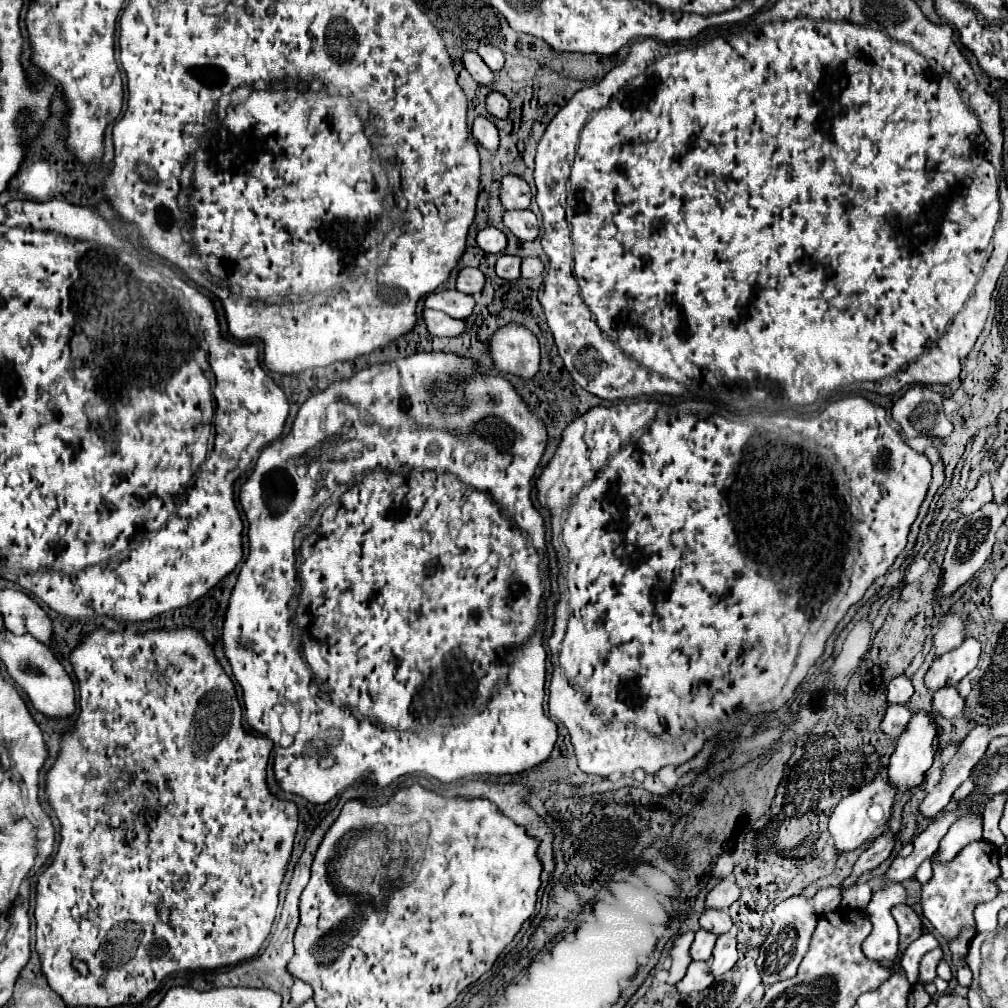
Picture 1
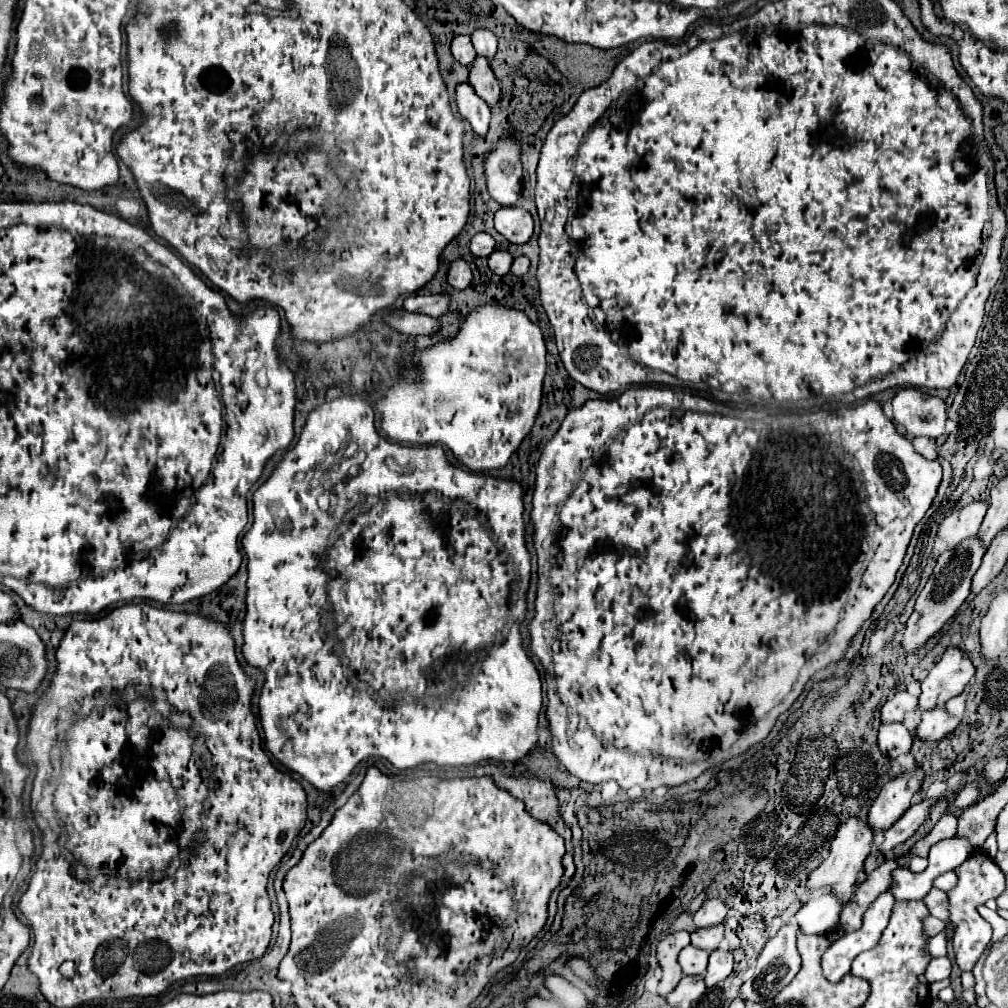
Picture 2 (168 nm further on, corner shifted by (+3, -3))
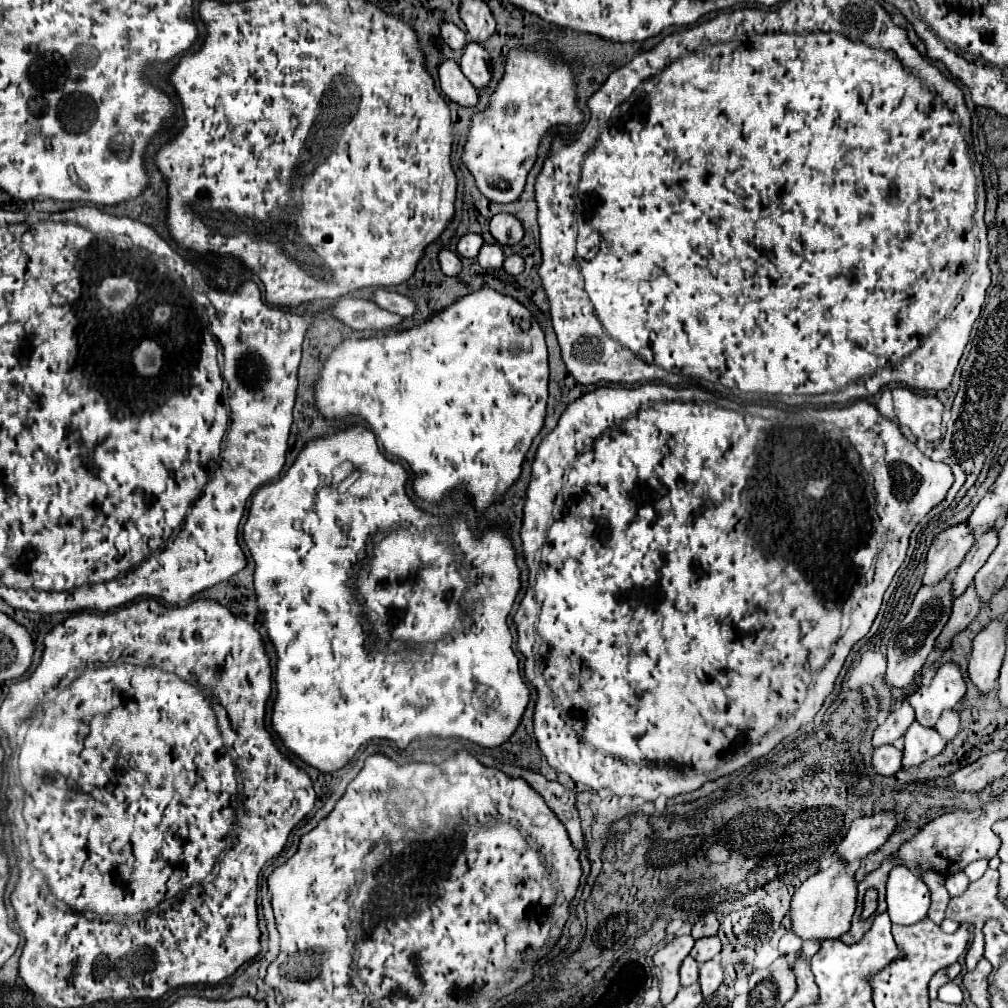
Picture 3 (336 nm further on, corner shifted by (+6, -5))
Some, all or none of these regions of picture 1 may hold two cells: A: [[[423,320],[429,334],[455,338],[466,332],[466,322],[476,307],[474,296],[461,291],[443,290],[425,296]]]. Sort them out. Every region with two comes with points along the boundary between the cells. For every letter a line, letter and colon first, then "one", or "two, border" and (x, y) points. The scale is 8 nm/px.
A: two, border (426, 308), (434, 308), (445, 312), (449, 316), (464, 320)

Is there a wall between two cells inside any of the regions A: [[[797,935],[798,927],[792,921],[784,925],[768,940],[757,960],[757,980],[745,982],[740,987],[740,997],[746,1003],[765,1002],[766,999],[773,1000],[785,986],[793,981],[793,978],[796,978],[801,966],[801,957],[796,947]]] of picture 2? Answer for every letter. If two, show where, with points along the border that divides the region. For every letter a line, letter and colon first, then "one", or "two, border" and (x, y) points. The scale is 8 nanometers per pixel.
A: one

